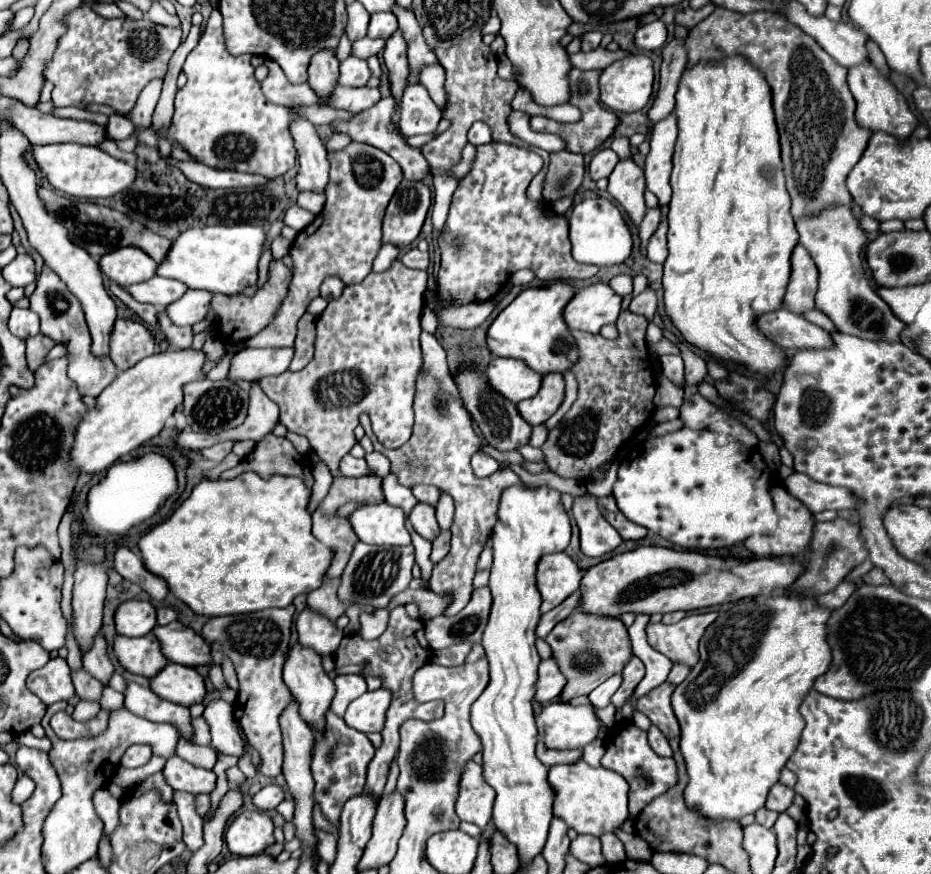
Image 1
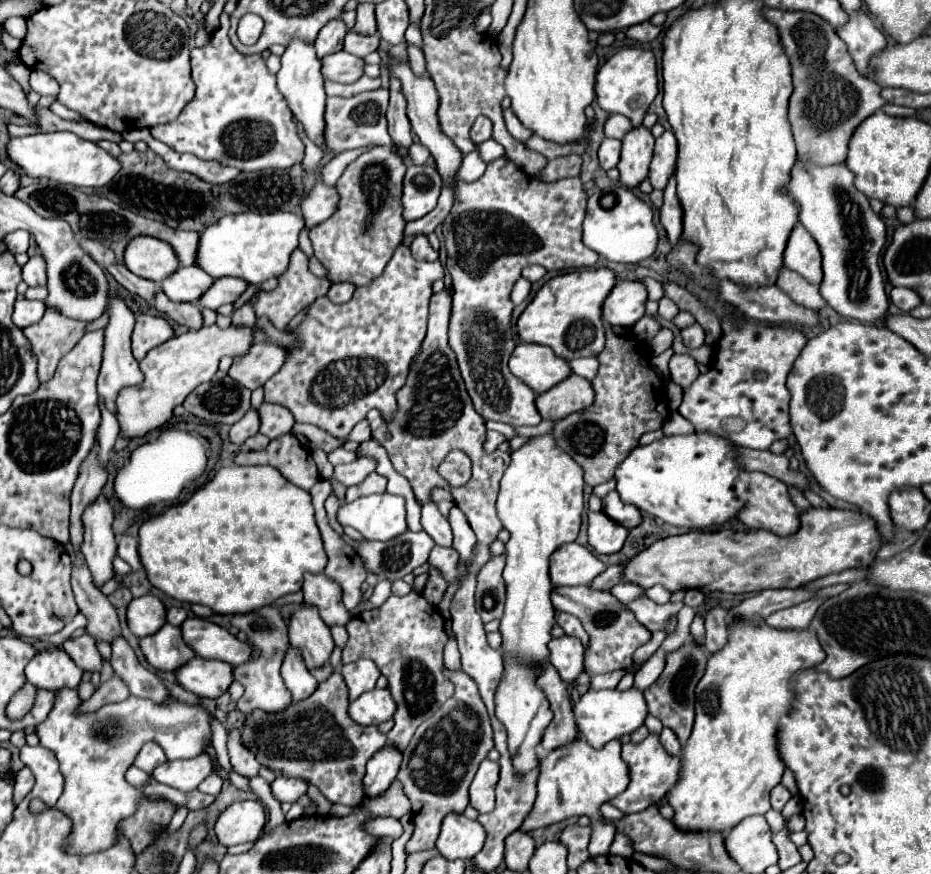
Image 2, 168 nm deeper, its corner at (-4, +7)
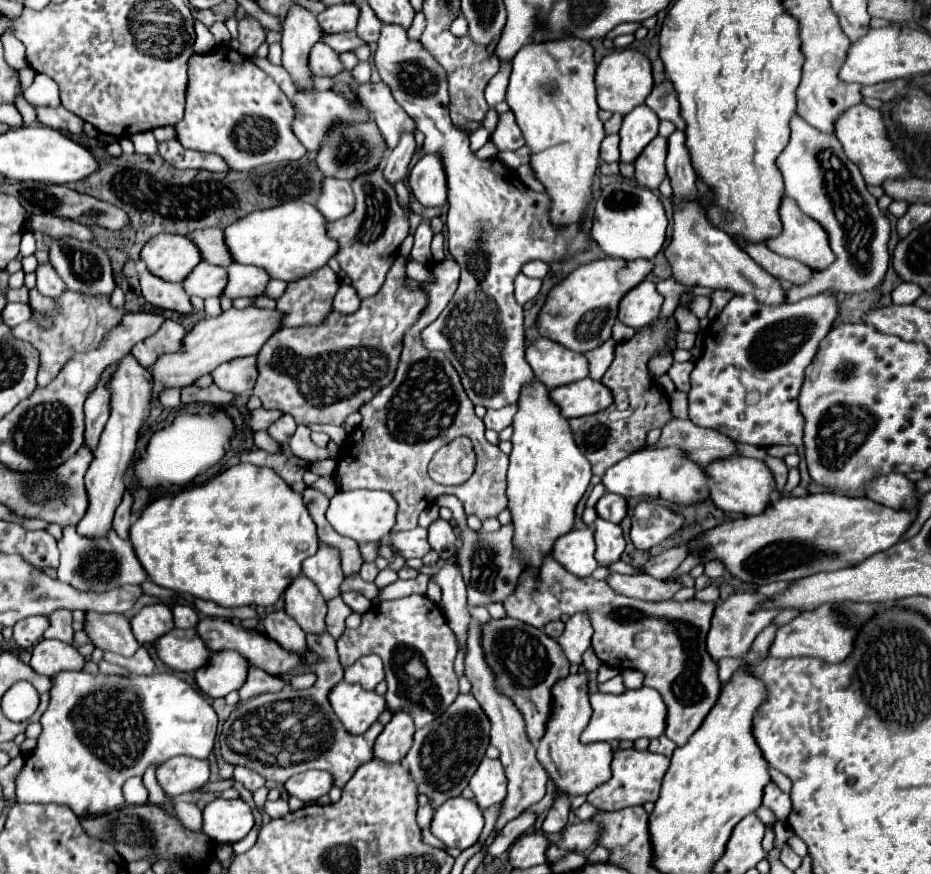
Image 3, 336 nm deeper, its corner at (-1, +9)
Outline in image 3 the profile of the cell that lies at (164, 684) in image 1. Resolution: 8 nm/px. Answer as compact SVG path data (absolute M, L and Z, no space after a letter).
M215 652L211 660L195 672L195 682L207 696L223 698L245 684L247 670L249 662L241 654Z

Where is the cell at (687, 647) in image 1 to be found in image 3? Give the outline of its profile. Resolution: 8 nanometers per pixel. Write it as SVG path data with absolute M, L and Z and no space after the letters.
M609 572L605 582L619 594L649 600L649 602L669 600L681 588L673 580L657 580L657 578L651 578L647 574L623 576L623 574L617 574L617 572Z

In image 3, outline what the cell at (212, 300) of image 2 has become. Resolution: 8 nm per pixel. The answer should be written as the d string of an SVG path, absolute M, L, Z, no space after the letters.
M231 264L227 270L229 270L229 284L223 292L227 298L239 298L239 296L251 298L265 292L269 274L265 274L265 270L261 270L259 266Z

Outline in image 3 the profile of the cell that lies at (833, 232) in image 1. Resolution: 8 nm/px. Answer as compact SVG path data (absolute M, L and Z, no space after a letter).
M799 114L791 118L791 140L777 158L777 168L783 174L785 194L797 200L799 208L825 226L829 242L837 260L821 270L813 272L813 278L803 284L791 286L785 294L789 302L799 302L807 296L835 290L843 294L867 292L883 282L889 266L889 234L891 224L877 206L877 198L869 194L859 168L845 156L841 142L835 134L825 134L809 126Z

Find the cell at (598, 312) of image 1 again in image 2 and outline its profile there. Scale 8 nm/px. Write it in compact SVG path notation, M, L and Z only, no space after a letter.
M620 280L604 300L604 322L632 328L644 316L646 290L640 282Z

